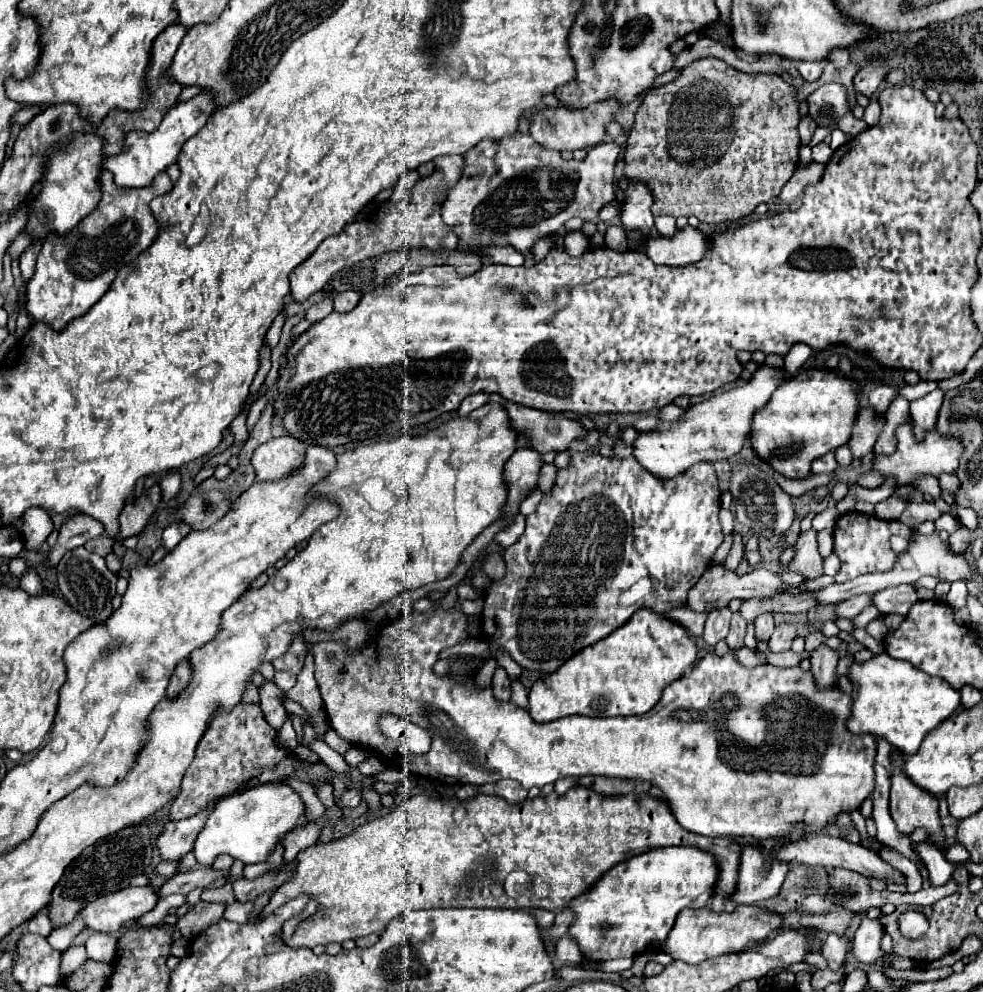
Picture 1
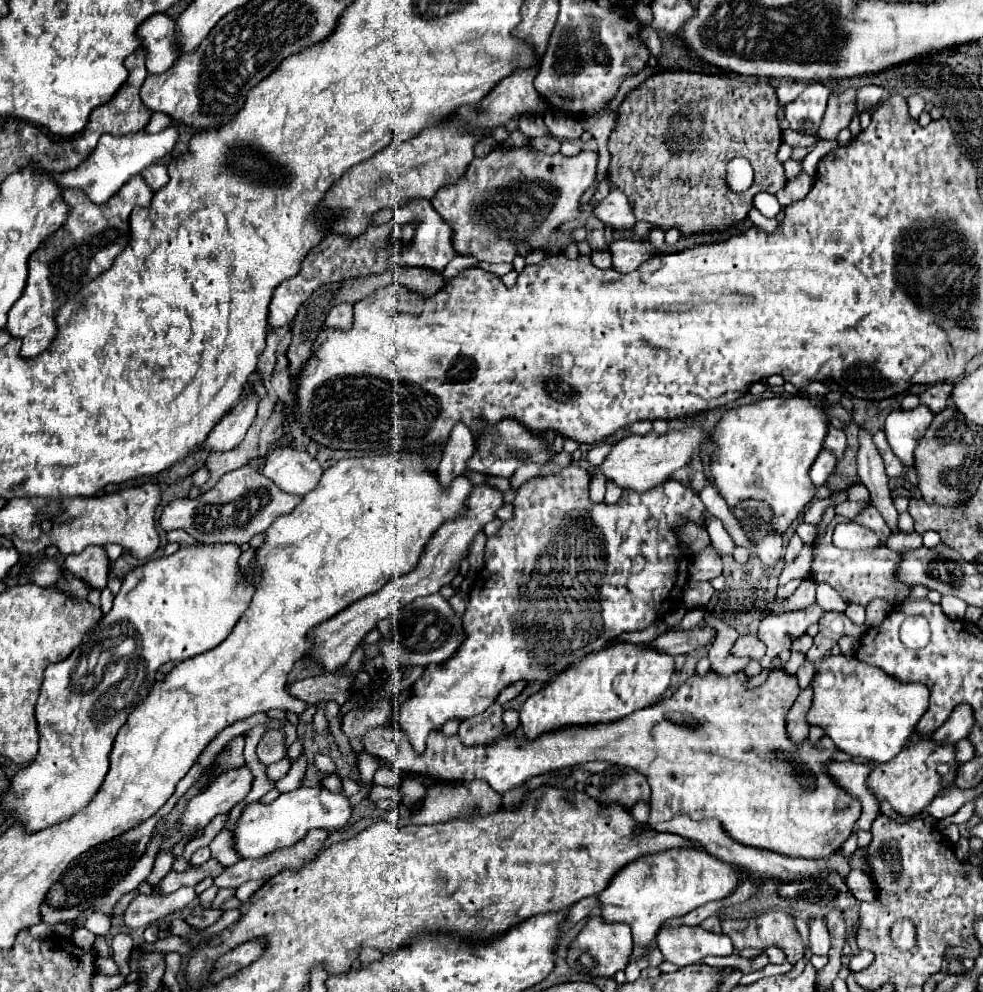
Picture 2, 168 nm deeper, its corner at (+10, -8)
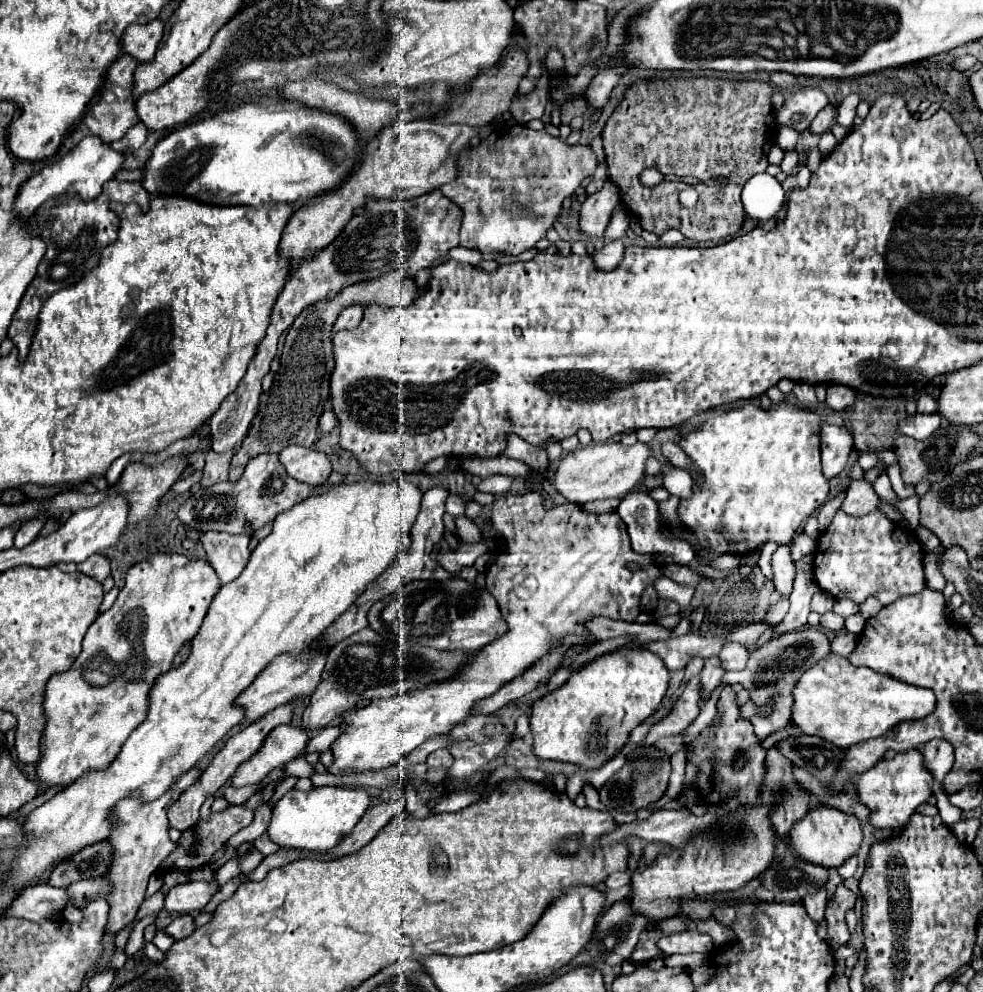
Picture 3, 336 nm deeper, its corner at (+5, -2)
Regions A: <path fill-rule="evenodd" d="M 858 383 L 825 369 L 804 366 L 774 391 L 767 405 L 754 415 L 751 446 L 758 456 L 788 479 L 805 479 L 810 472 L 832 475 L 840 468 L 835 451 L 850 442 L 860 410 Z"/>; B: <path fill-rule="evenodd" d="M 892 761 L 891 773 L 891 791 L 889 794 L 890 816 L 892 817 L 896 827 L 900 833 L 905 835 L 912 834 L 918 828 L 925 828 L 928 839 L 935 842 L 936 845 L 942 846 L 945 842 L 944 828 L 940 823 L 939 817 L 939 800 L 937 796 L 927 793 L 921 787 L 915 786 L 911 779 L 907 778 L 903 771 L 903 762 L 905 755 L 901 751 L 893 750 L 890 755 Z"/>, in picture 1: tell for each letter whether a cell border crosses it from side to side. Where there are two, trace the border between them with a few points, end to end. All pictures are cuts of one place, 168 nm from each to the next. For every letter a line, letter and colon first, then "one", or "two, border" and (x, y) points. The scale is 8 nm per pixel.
A: two, border (834, 452), (826, 452), (819, 456), (810, 465), (811, 471)
B: one

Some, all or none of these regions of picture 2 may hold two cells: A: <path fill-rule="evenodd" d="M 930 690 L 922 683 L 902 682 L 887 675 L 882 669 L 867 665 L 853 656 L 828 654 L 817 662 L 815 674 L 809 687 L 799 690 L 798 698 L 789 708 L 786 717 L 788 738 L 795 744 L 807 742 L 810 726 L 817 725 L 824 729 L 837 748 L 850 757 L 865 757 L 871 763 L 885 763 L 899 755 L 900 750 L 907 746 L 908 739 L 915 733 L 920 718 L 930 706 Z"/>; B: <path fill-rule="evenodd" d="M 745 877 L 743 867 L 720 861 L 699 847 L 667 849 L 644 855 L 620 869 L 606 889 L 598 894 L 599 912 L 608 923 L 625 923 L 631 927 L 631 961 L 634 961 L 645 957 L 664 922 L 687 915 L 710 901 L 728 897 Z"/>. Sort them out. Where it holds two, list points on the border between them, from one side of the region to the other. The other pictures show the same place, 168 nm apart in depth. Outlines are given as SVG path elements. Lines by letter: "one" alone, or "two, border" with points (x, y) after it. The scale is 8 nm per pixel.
A: two, border (810, 685), (812, 698), (805, 715), (809, 726)
B: one

